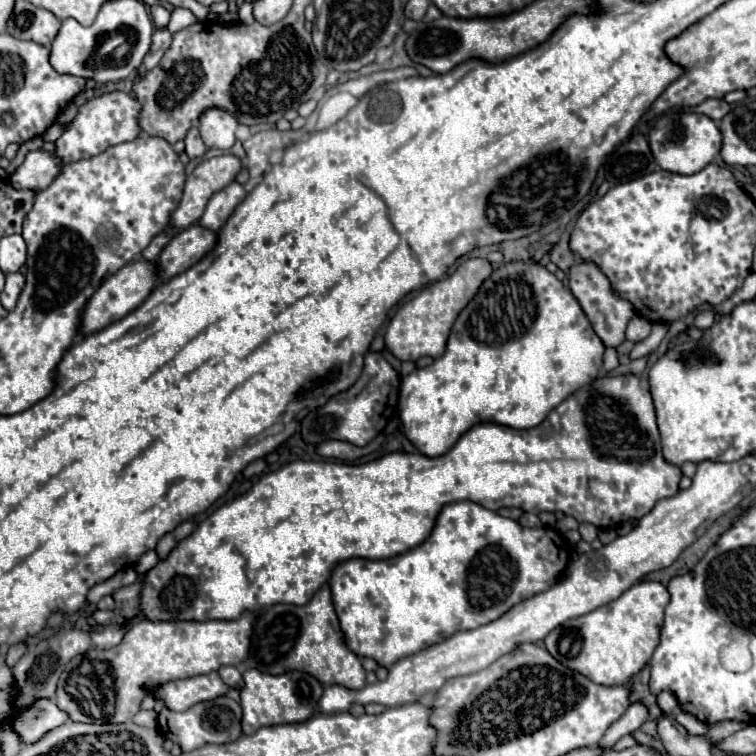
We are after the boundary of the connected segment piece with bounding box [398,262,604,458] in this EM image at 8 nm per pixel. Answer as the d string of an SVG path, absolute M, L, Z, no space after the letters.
M536 262L504 264L504 268L494 270L478 296L456 318L446 352L430 366L416 368L402 378L398 414L404 434L420 454L436 458L446 454L456 444L456 438L476 426L476 422L496 422L512 428L538 426L568 394L574 394L598 376L602 354L602 340L594 334L578 300L554 274Z

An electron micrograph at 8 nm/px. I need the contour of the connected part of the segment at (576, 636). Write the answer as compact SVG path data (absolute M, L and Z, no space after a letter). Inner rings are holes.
M638 582L618 600L554 628L546 638L546 650L564 666L584 674L596 684L618 686L638 674L652 658L664 624L664 608L670 602L668 590L660 582Z

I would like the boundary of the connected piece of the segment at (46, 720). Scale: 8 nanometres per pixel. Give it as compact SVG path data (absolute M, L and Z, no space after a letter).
M38 700L30 710L14 720L14 728L20 734L22 742L36 742L40 736L50 732L52 728L64 724L68 720L66 712L62 712L52 700Z

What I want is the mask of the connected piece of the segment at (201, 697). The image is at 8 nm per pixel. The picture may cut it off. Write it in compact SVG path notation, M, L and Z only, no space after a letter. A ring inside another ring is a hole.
M210 672L196 678L186 678L186 680L174 680L158 688L158 694L164 698L166 708L178 710L178 712L188 710L198 702L224 696L226 692L228 692L228 686L222 682L218 672Z

